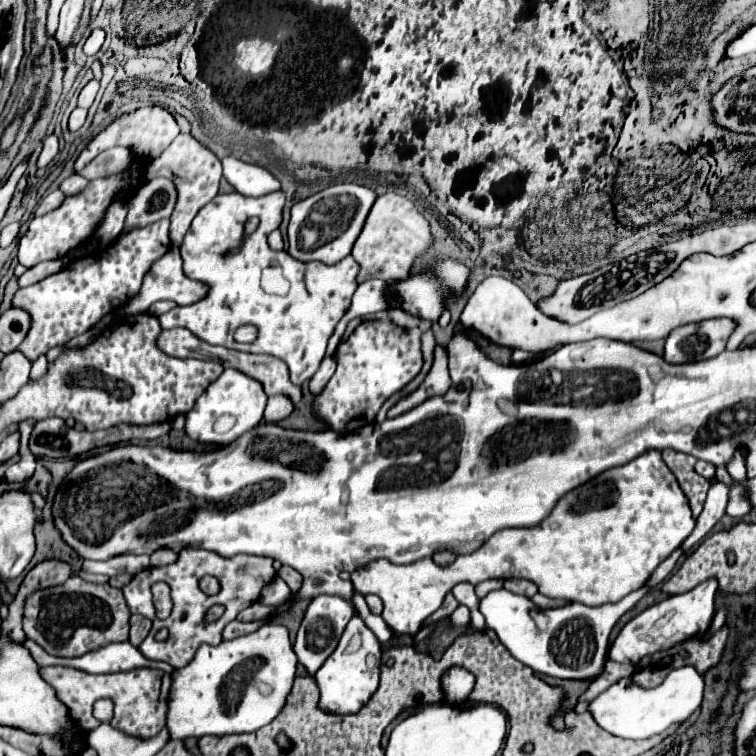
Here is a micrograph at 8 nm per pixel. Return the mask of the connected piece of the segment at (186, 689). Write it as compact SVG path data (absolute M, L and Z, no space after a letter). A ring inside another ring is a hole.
M267 623L255 633L237 637L233 641L221 641L219 645L205 645L197 651L193 659L193 669L191 663L185 665L183 669L173 671L173 681L169 689L169 709L167 709L167 731L169 731L169 741L185 741L189 737L225 737L225 735L241 735L241 733L255 733L263 725L269 725L285 707L287 697L293 689L293 679L297 671L297 655L291 647L289 633L283 625ZM191 673L197 683L201 683L199 693L191 693Z

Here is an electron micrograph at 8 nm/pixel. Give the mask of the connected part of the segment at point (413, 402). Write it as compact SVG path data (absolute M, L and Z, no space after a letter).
M441 345L435 347L435 359L433 359L433 367L429 371L429 375L425 377L425 381L413 391L409 393L407 397L399 399L389 411L387 411L387 417L399 417L403 415L405 411L411 411L415 409L417 405L421 405L423 401L427 401L429 397L435 397L435 395L443 395L451 389L451 379L449 379L449 371L447 371L447 353Z

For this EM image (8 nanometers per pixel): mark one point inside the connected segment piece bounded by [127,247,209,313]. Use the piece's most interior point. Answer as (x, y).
(165, 280)

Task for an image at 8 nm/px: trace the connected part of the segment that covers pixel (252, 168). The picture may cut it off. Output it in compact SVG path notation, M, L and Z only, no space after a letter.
M225 157L221 159L223 163L223 177L239 191L241 195L255 197L255 195L265 195L263 191L263 181L275 179L267 169L251 163L243 163L237 157Z

